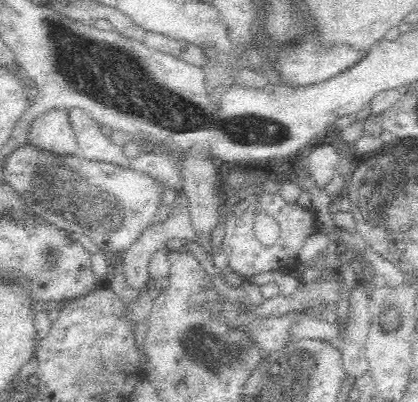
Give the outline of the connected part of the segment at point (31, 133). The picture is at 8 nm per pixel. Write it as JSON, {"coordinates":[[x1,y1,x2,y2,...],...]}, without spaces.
{"coordinates":[[53,108,33,117,26,130,26,146,54,156,78,152,78,139,61,108]]}

